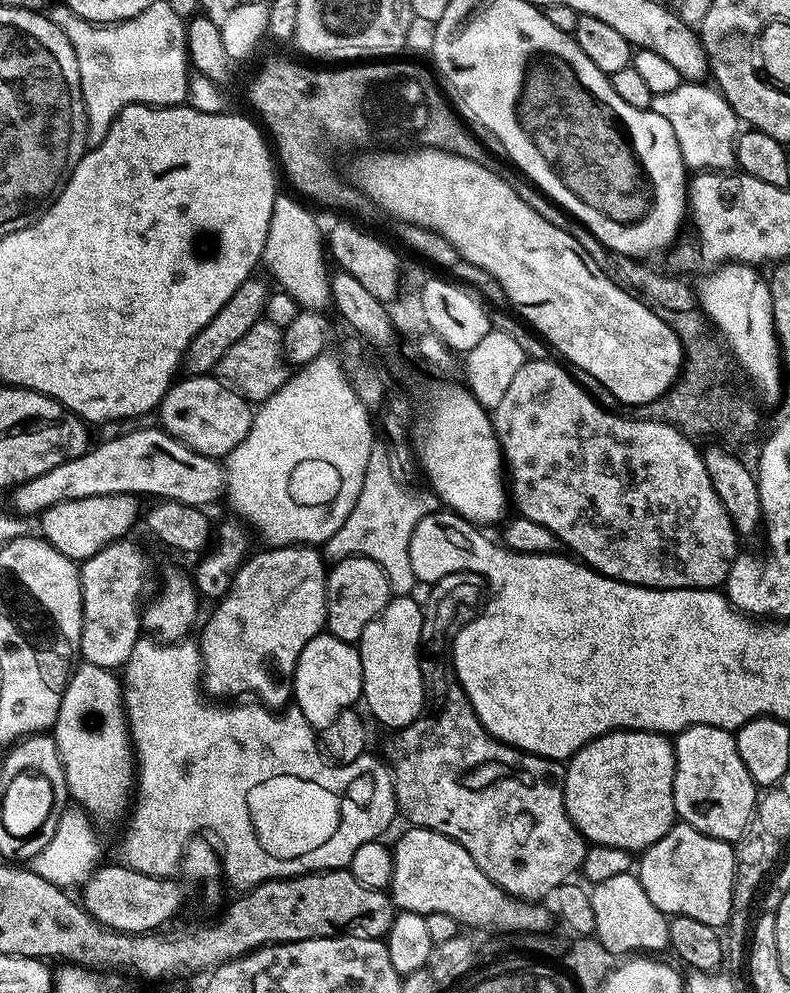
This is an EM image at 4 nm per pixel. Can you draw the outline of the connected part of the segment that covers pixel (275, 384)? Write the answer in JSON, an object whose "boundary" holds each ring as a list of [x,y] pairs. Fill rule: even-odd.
{"boundary":[[[262,318],[250,326],[250,330],[246,330],[246,334],[242,334],[242,338],[238,338],[238,342],[226,350],[226,354],[222,354],[214,373],[216,380],[222,382],[226,390],[234,390],[234,394],[253,405],[263,404],[287,382],[290,375],[290,365],[284,356],[283,336],[281,328]]]}

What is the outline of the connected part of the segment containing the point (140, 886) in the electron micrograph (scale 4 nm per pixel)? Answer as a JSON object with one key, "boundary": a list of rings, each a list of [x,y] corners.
{"boundary":[[[123,862],[108,864],[105,868],[104,865],[97,867],[84,881],[79,892],[82,907],[99,924],[131,936],[142,936],[168,926],[184,904],[184,888],[176,878],[142,874]]]}

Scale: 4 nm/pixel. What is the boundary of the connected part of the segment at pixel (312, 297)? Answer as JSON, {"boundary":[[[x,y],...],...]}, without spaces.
{"boundary":[[[277,195],[270,214],[270,230],[266,234],[262,264],[268,267],[267,275],[273,281],[276,279],[280,283],[277,285],[289,292],[299,302],[301,309],[324,310],[332,303],[332,277],[326,259],[326,240],[315,218],[303,208],[305,205],[295,195],[292,196]]]}

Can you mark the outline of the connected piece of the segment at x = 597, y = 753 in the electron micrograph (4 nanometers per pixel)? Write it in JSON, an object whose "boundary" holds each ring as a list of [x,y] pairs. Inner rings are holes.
{"boundary":[[[613,730],[604,736],[596,736],[586,746],[582,746],[567,761],[564,769],[564,805],[568,816],[589,845],[618,846],[633,854],[643,853],[654,842],[658,842],[677,823],[678,817],[674,806],[674,770],[676,769],[676,749],[673,741],[663,732],[643,732],[642,730]]]}

